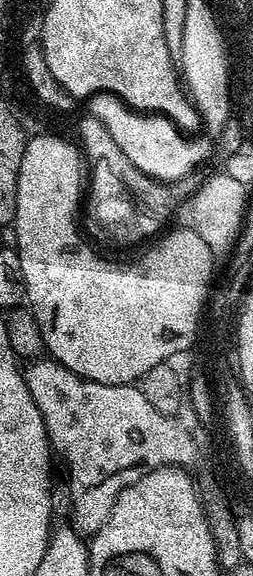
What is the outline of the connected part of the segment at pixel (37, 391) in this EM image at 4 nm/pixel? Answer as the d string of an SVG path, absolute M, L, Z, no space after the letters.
M38 358L24 369L25 381L27 382L27 390L31 390L31 398L35 398L35 406L39 406L39 414L43 414L43 426L49 435L49 446L54 453L61 455L61 460L65 463L65 468L69 471L69 500L73 503L73 520L82 533L92 534L100 530L103 522L107 522L107 518L111 514L111 510L115 506L115 502L119 498L119 494L123 494L123 490L127 490L127 486L131 486L135 482L139 482L139 478L143 478L143 474L147 474L156 468L172 468L174 466L190 466L197 460L197 452L199 456L199 444L193 441L193 436L180 424L180 419L168 416L167 414L159 414L159 410L155 410L155 406L151 406L151 402L147 402L147 398L143 398L140 387L131 384L100 384L94 380L86 380L80 376L76 376L71 370L67 370L63 365L57 363L52 358Z

